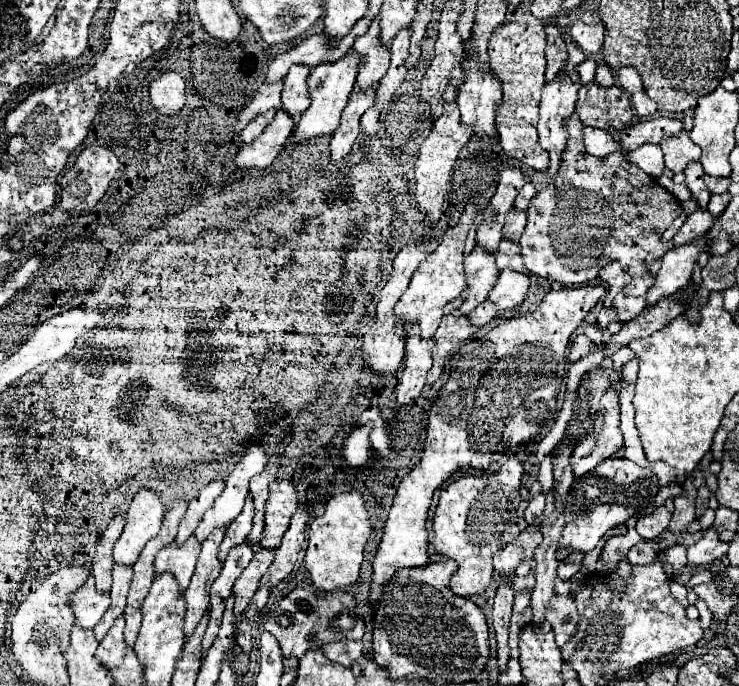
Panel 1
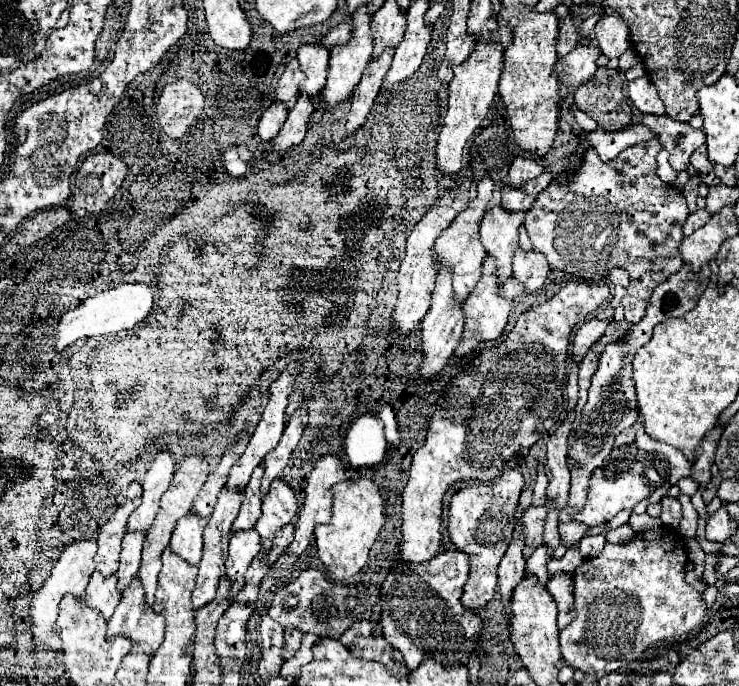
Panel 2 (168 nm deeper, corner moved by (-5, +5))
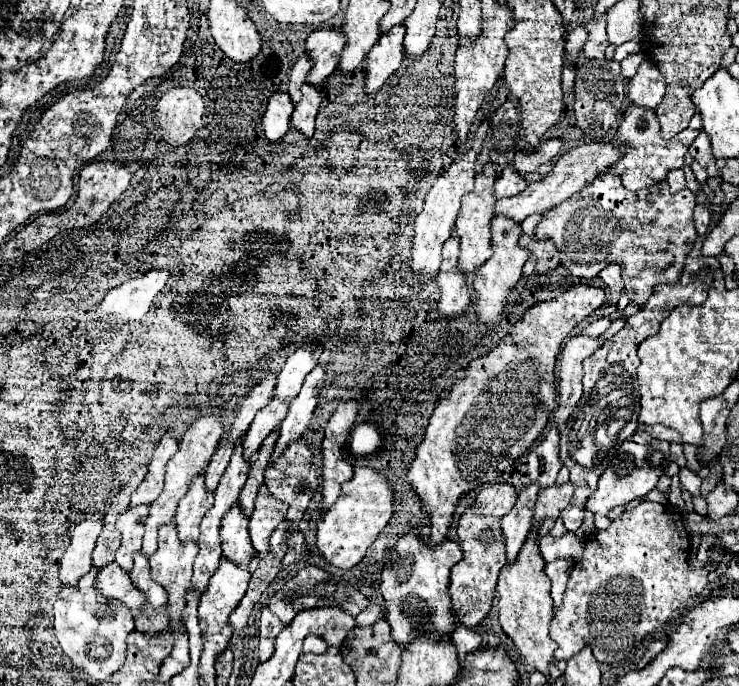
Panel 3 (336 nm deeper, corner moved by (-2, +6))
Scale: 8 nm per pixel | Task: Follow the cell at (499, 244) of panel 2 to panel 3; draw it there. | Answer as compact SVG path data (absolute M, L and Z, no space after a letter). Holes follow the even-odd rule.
M582 143L566 153L560 155L560 159L554 163L554 169L542 177L540 181L528 185L520 195L508 197L508 199L498 199L496 207L494 207L494 215L506 215L508 219L514 219L514 223L522 223L526 217L534 215L534 213L544 213L552 207L556 207L558 203L562 203L564 199L568 199L570 195L582 191L582 187L586 183L590 183L596 175L598 169L606 169L612 167L612 163L616 163L622 157L622 147L614 147L614 143Z

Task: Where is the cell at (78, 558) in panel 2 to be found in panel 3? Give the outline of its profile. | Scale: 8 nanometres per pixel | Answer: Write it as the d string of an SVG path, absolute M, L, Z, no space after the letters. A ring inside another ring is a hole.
M86 519L86 523L78 523L74 533L70 533L70 543L66 543L66 555L62 555L62 563L58 563L58 591L62 587L70 587L78 583L90 569L90 555L94 551L94 543L102 531L102 519Z

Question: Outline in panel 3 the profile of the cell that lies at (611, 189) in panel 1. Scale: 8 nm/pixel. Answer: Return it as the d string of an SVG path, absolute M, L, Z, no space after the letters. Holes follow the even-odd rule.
M606 169L600 171L598 177L592 183L588 183L578 195L572 195L558 207L546 211L542 221L536 225L534 237L538 241L550 239L558 249L562 265L566 265L566 269L570 269L572 275L576 277L594 279L606 265L618 263L622 267L626 295L630 297L632 303L636 303L642 309L656 285L678 281L686 255L692 251L694 241L698 237L692 221L694 205L696 205L696 197L690 189L682 189L672 195L668 183L662 181L662 183L654 183L654 187L628 191L616 173Z

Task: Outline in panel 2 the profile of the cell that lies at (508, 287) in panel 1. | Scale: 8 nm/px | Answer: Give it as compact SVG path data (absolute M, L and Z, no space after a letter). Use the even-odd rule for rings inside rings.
M523 248L515 250L513 278L523 282L527 292L539 290L543 286L545 278L549 276L549 272L551 272L551 268L549 268L549 264L541 252L535 252L535 250L527 252Z

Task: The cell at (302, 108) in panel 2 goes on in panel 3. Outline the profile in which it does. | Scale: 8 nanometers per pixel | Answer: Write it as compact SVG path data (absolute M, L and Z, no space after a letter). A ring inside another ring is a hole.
M304 85L302 101L296 105L292 119L290 119L290 127L300 131L308 139L314 135L314 117L318 113L320 101L322 101L322 93L312 85Z

